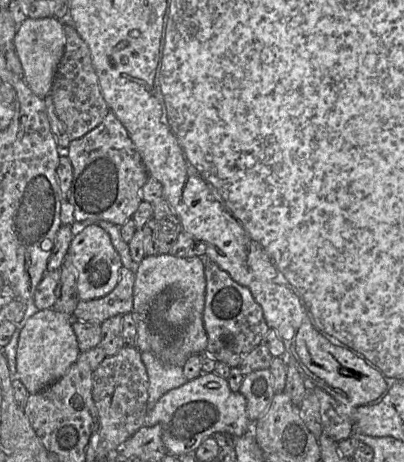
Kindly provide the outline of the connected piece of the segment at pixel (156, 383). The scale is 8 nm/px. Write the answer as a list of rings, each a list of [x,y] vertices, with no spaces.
[[[150,351],[141,352],[141,358],[148,375],[148,411],[168,391],[175,389],[188,380],[183,369],[163,362]]]

